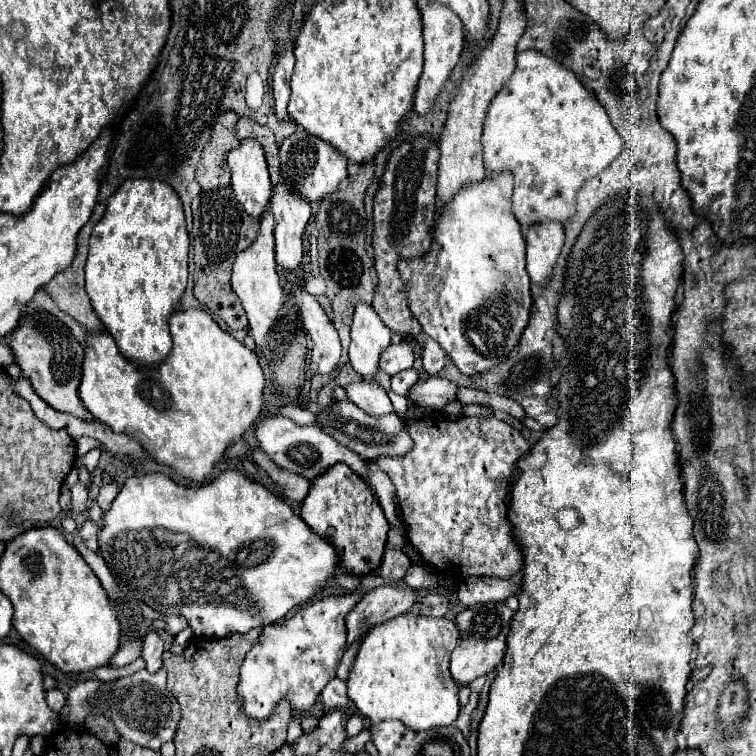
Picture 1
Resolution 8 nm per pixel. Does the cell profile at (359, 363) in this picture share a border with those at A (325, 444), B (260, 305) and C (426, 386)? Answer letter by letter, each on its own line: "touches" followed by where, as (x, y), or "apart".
A: apart
B: apart
C: apart

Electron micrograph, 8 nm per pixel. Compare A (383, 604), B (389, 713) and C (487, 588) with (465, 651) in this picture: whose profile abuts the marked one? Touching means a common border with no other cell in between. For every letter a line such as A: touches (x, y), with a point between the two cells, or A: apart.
A: apart
B: touches (450, 657)
C: touches (484, 602)

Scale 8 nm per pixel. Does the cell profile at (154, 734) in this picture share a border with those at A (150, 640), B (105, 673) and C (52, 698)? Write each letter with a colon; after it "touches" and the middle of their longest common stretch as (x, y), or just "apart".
A: touches (153, 672)
B: touches (129, 675)
C: touches (65, 702)

